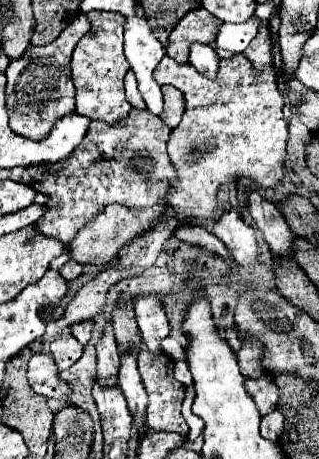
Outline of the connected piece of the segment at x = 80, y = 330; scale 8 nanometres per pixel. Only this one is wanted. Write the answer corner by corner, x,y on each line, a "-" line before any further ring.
83,321
83,323
79,323
79,325
73,325
73,327
71,327
73,337
75,337
81,345
87,345
87,343
89,343
89,339
91,339
91,329
93,329
91,325
93,325
91,321
89,321
89,323
87,323
87,321

